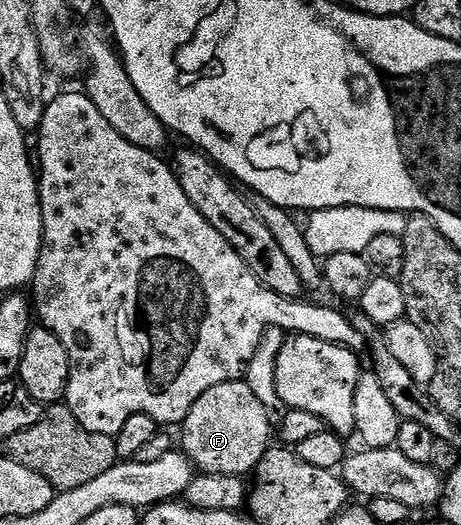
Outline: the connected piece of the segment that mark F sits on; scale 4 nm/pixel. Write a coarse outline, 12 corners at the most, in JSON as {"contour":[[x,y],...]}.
{"contour":[[248,381],[195,400],[179,446],[200,473],[244,477],[270,449]]}

